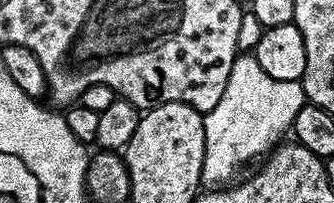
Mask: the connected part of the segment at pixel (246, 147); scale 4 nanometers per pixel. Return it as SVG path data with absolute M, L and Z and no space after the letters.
M237 55L230 70L230 82L226 82L226 90L222 90L222 102L204 116L206 154L202 166L203 183L208 186L227 185L243 164L250 163L255 156L263 157L277 147L282 138L280 135L291 129L305 102L301 81L282 82L270 78L270 74L258 66L255 55Z

